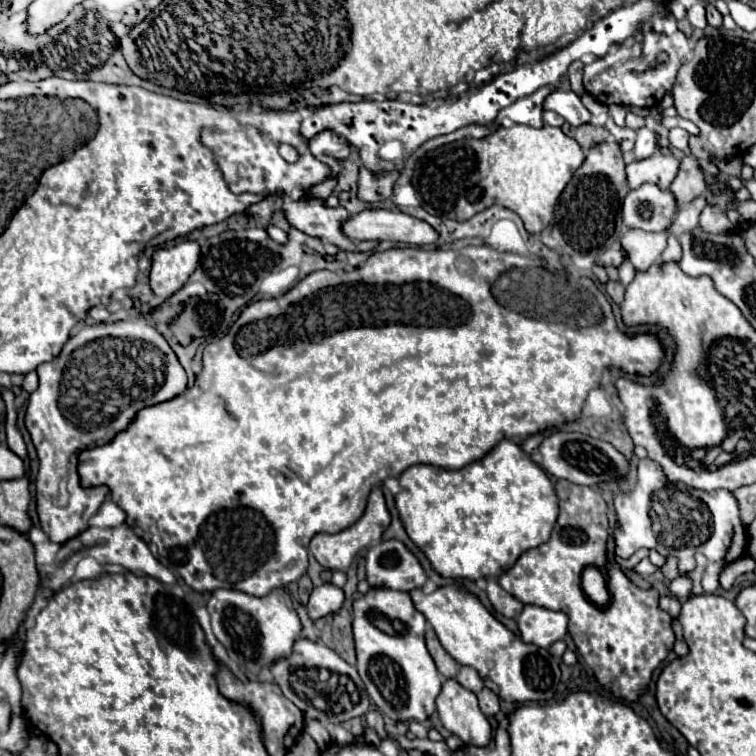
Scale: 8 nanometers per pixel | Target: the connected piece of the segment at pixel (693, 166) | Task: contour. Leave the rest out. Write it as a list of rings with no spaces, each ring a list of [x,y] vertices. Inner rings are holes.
[[[685,156],[681,160],[681,168],[679,168],[679,174],[677,178],[673,180],[673,184],[669,186],[671,194],[675,194],[675,200],[679,202],[679,210],[691,202],[693,198],[701,196],[705,192],[705,176],[697,164],[697,158],[695,156]]]

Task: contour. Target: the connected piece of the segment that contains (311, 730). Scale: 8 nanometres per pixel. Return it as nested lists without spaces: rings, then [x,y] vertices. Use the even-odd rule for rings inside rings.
[[[305,720],[305,732],[317,742],[319,750],[325,750],[331,744],[329,732],[325,730],[325,726],[319,720]]]

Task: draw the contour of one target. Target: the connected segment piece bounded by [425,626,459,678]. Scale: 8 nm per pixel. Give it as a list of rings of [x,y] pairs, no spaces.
[[[431,626],[427,628],[425,642],[427,642],[427,650],[429,650],[431,658],[435,660],[437,670],[439,670],[445,678],[455,678],[455,674],[457,674],[457,670],[459,670],[459,664],[443,650],[443,646],[439,644],[439,640],[437,640],[437,636],[435,636],[435,632],[433,632]]]

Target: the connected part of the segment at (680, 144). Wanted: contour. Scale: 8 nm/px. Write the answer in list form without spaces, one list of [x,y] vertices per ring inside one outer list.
[[[671,128],[669,130],[669,146],[683,150],[687,154],[687,140],[689,140],[689,132],[685,132],[683,128]]]

